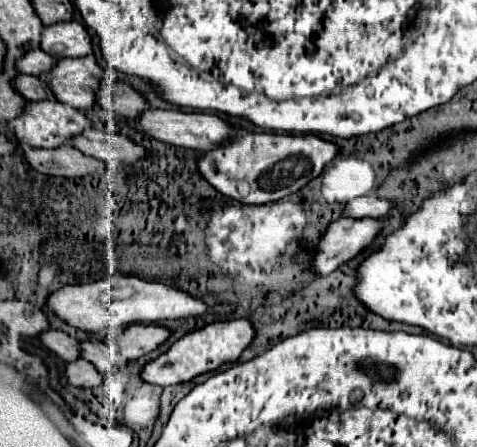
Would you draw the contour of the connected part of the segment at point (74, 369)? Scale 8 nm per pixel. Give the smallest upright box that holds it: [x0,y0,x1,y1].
[66,358,104,388]

